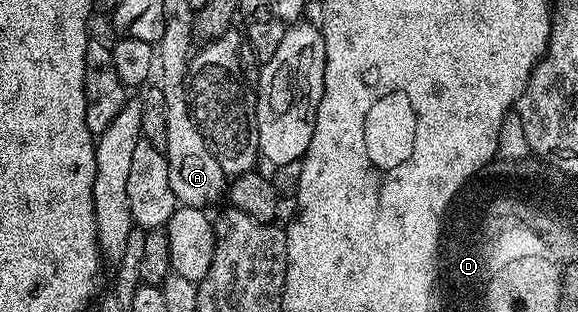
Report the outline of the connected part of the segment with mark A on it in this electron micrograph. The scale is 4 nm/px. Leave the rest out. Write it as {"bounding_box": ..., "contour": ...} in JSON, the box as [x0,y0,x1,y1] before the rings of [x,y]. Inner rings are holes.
{"bounding_box":[157,18,227,208],"contour":[[[170,18],[165,25],[164,33],[157,43],[157,57],[159,60],[159,84],[167,104],[167,143],[165,154],[168,159],[168,174],[171,178],[171,187],[175,191],[181,205],[206,208],[220,194],[224,194],[227,178],[215,159],[201,129],[193,121],[188,103],[188,63],[191,59],[192,28],[181,19]]]}

